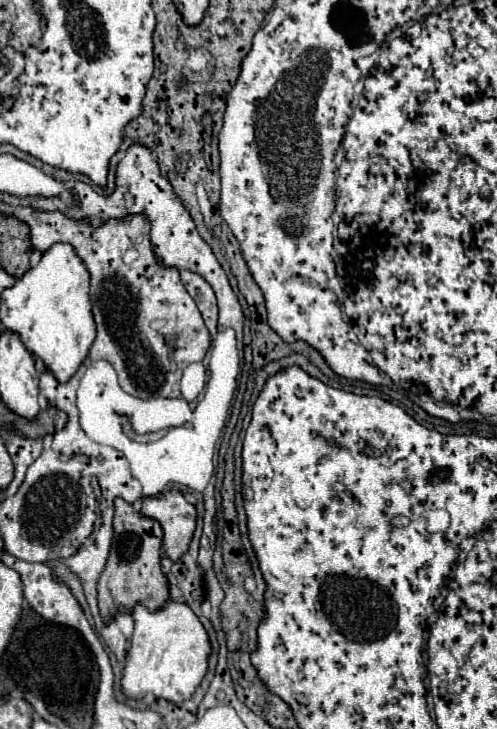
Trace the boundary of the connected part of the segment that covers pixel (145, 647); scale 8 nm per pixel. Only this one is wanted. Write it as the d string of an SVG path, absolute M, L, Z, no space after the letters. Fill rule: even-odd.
M168 600L158 612L150 612L138 604L132 610L132 618L136 628L122 670L122 694L130 700L140 700L146 694L154 694L168 702L188 700L206 676L210 656L208 634L196 614L186 604Z

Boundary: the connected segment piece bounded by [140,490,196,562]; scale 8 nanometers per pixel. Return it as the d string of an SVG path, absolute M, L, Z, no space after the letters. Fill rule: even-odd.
M170 490L158 498L142 498L142 516L154 518L164 530L162 550L176 562L190 544L196 528L196 508L178 490Z

